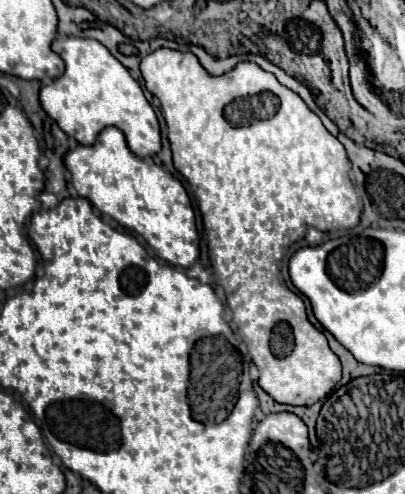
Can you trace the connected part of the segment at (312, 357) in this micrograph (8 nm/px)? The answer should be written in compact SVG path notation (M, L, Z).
M157 49L153 53L149 53L147 57L143 57L141 61L141 73L145 79L145 87L159 99L161 103L161 111L167 123L167 139L173 151L173 165L175 169L187 179L191 193L197 199L201 217L203 217L203 229L205 229L205 237L207 237L207 247L209 247L209 261L213 267L213 275L215 275L215 283L219 287L225 289L225 297L227 297L227 305L233 311L233 321L237 325L237 335L243 339L243 343L249 349L249 355L253 359L253 363L259 369L259 387L271 395L277 403L283 405L303 405L303 407L311 407L313 403L317 403L319 399L323 399L325 395L329 395L333 391L333 387L339 383L341 379L341 363L337 359L337 355L329 349L327 339L321 331L317 331L305 313L305 303L299 295L291 293L285 283L279 277L279 261L283 257L283 251L295 243L297 239L301 239L309 227L315 227L319 231L333 231L333 229L351 229L359 223L359 215L361 215L361 203L359 197L353 189L353 183L349 179L349 159L345 153L345 147L323 127L321 119L303 103L303 99L299 99L299 95L295 95L291 89L283 87L271 73L263 71L261 67L257 67L255 63L239 63L233 71L225 73L223 77L211 77L197 61L195 55L191 53L181 53L181 51L171 51L171 49Z

